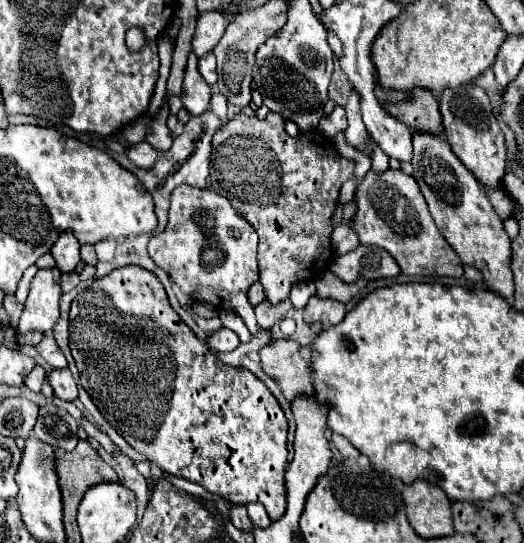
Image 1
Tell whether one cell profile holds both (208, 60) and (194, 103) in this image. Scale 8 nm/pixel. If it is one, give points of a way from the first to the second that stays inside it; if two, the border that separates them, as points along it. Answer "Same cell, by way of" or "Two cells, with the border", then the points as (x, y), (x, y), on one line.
Two cells, with the border (198, 58), (199, 73), (203, 76), (203, 79), (205, 79), (205, 81), (214, 90)

